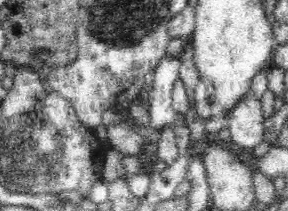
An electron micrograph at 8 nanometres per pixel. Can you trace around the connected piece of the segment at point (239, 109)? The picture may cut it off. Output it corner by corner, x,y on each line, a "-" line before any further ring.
250,90
230,112
227,121
231,134
230,145
235,149
254,148
264,139
264,116
260,100

